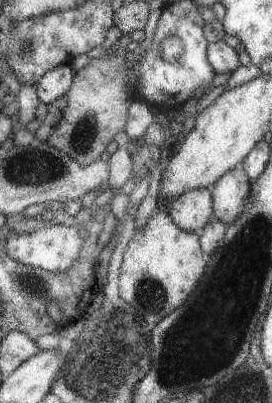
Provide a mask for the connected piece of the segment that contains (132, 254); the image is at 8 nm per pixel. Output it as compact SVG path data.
M159 202L145 227L135 232L125 249L120 267L119 295L123 301L143 313L147 323L155 325L159 319L187 301L187 297L199 285L207 264L200 237L179 229L168 214L168 207Z

